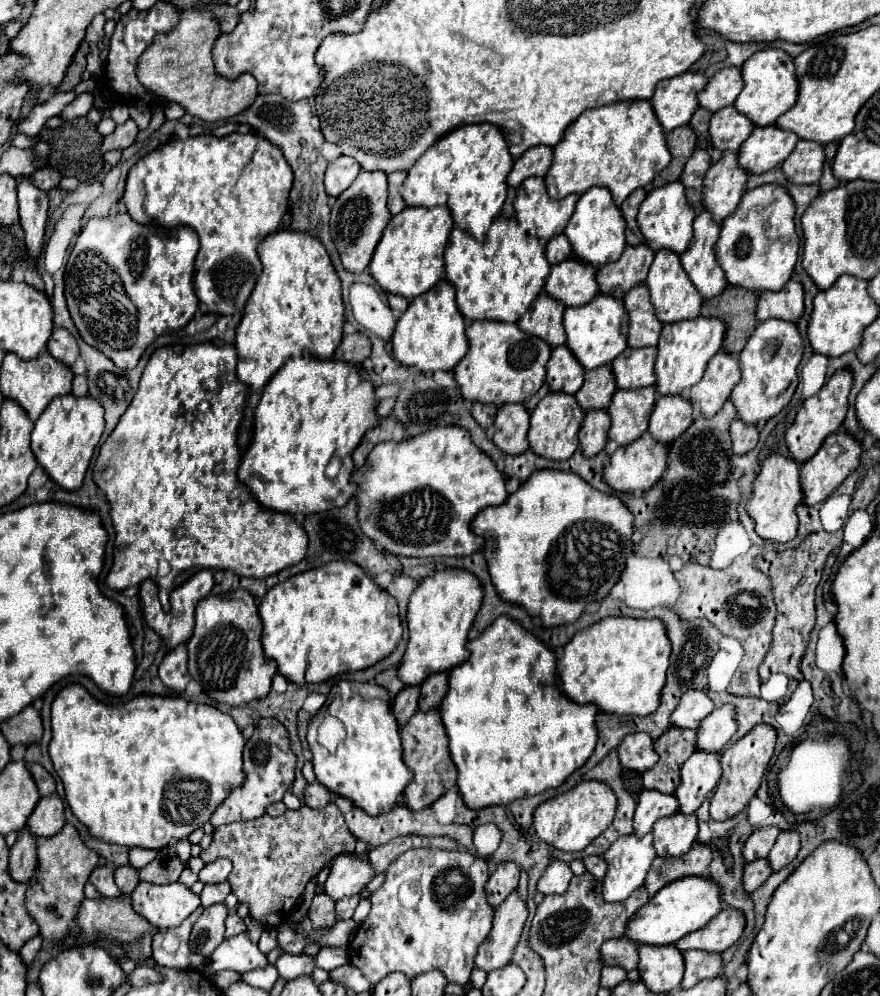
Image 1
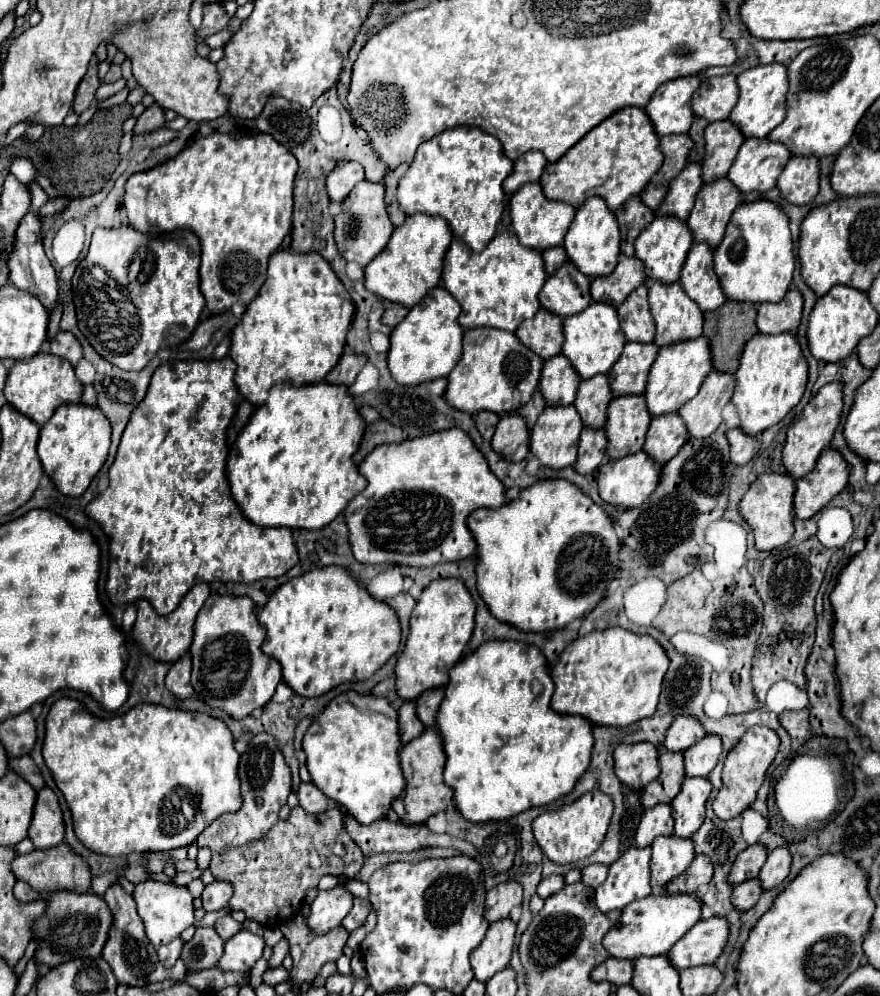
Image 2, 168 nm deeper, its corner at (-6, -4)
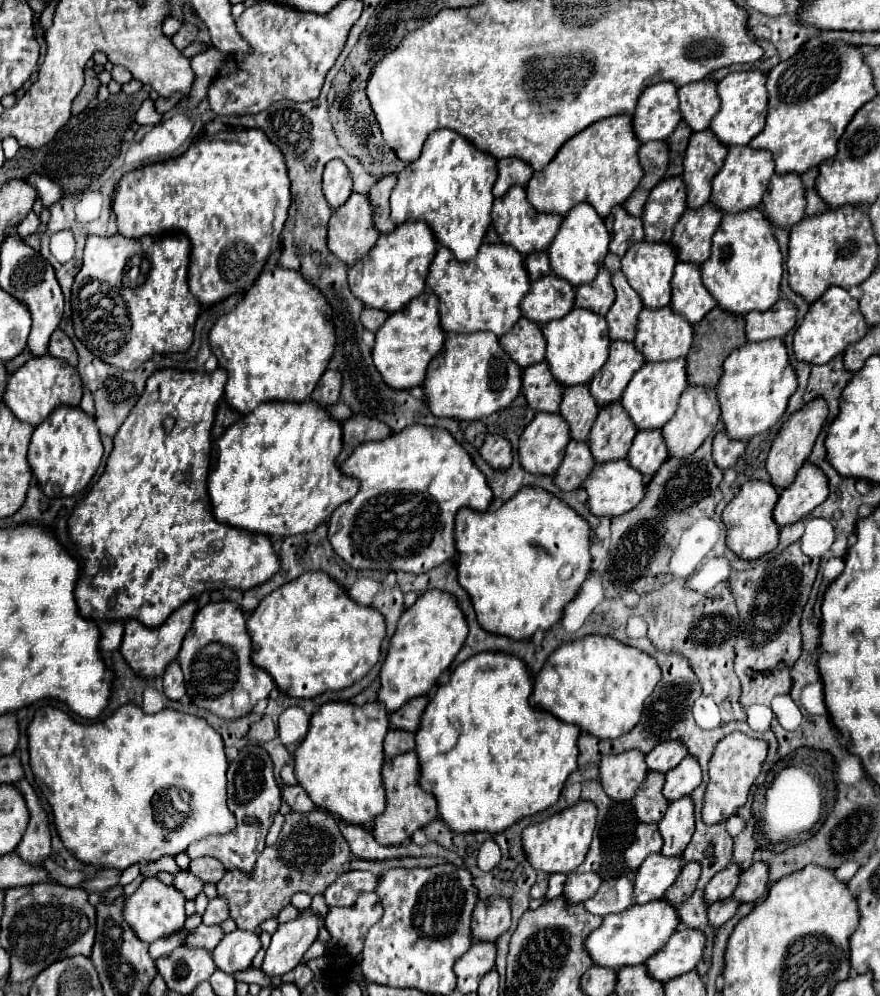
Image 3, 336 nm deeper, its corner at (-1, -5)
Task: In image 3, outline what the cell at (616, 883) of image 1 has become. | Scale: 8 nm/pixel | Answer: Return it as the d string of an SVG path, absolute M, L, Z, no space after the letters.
M625 871L623 875L615 879L607 879L601 883L599 891L585 901L585 907L593 915L609 915L609 913L621 913L623 909L633 905L633 883L635 873Z

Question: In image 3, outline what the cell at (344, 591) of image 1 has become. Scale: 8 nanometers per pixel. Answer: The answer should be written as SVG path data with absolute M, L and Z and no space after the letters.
M315 571L303 573L299 579L289 581L287 585L269 593L249 617L247 631L253 641L251 661L257 667L267 669L279 691L287 693L289 697L311 699L325 691L345 689L363 679L381 659L381 643L387 635L387 625L377 609L351 601L347 591L339 587L337 581L331 581L327 573Z

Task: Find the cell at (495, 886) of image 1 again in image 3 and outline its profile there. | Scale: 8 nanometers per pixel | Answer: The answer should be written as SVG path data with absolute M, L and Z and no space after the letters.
M487 897L473 911L473 939L495 941L511 925L511 905L505 897Z

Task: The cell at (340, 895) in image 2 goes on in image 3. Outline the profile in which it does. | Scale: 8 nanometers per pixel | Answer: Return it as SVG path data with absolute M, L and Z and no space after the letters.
M299 909L297 919L281 923L273 933L261 969L269 977L281 977L283 973L297 967L303 953L319 937L321 925L325 925L325 917L311 909Z

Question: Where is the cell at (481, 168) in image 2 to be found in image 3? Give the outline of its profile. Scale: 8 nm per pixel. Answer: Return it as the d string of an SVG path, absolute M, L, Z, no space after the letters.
M437 129L427 137L421 157L397 175L397 185L391 193L391 219L397 225L417 219L427 221L439 245L451 249L459 261L469 261L479 251L491 225L491 189L495 179L495 157L479 153L471 141L451 133L451 129Z

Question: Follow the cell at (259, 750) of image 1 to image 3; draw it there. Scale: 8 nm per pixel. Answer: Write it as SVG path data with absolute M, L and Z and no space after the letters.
M247 743L239 751L239 757L229 763L227 797L229 797L227 805L237 819L235 829L225 835L205 837L203 841L189 845L187 855L189 855L189 859L211 855L211 857L219 859L225 865L225 869L251 871L257 855L266 846L266 836L271 823L273 823L273 815L279 811L279 805L281 805L281 791L279 791L279 785L273 775L273 761L259 743Z

